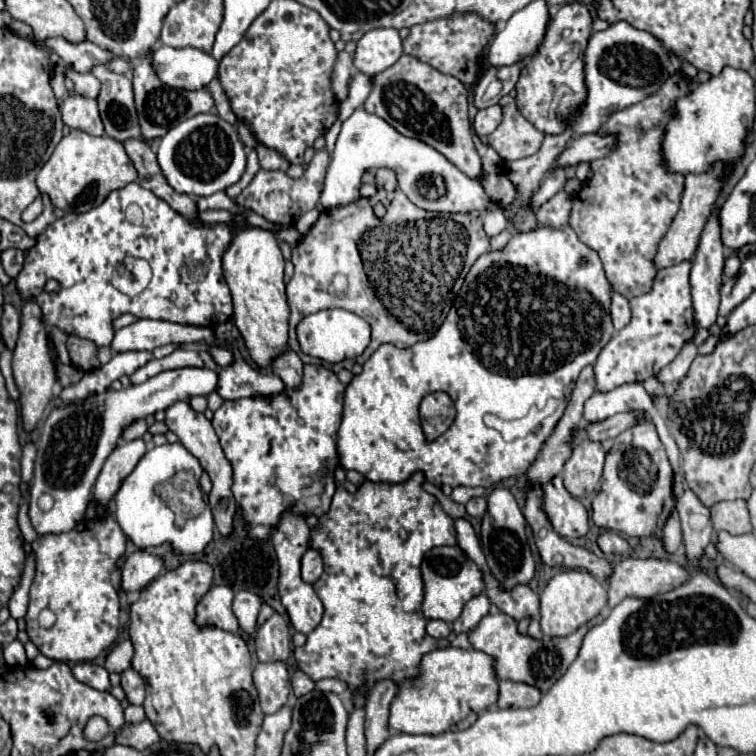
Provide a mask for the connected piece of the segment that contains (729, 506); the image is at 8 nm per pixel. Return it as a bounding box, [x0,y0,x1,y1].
[710,501,752,535]

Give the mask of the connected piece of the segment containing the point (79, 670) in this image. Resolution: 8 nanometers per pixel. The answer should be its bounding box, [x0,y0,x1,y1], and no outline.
[72,661,112,691]

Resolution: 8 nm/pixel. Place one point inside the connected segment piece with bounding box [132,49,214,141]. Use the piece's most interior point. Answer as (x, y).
(159, 107)

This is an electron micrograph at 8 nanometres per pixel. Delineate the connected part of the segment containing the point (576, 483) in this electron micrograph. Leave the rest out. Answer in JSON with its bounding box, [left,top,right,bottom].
[560,439,606,499]

